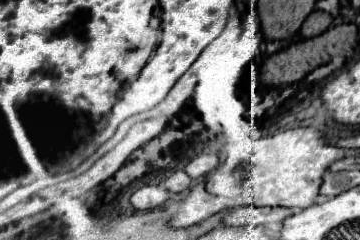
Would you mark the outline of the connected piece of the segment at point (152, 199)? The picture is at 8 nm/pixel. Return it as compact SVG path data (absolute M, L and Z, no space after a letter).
M145 185L141 189L137 189L131 197L131 203L135 209L139 211L149 211L149 209L155 209L159 205L163 205L169 197L169 191L161 185Z

